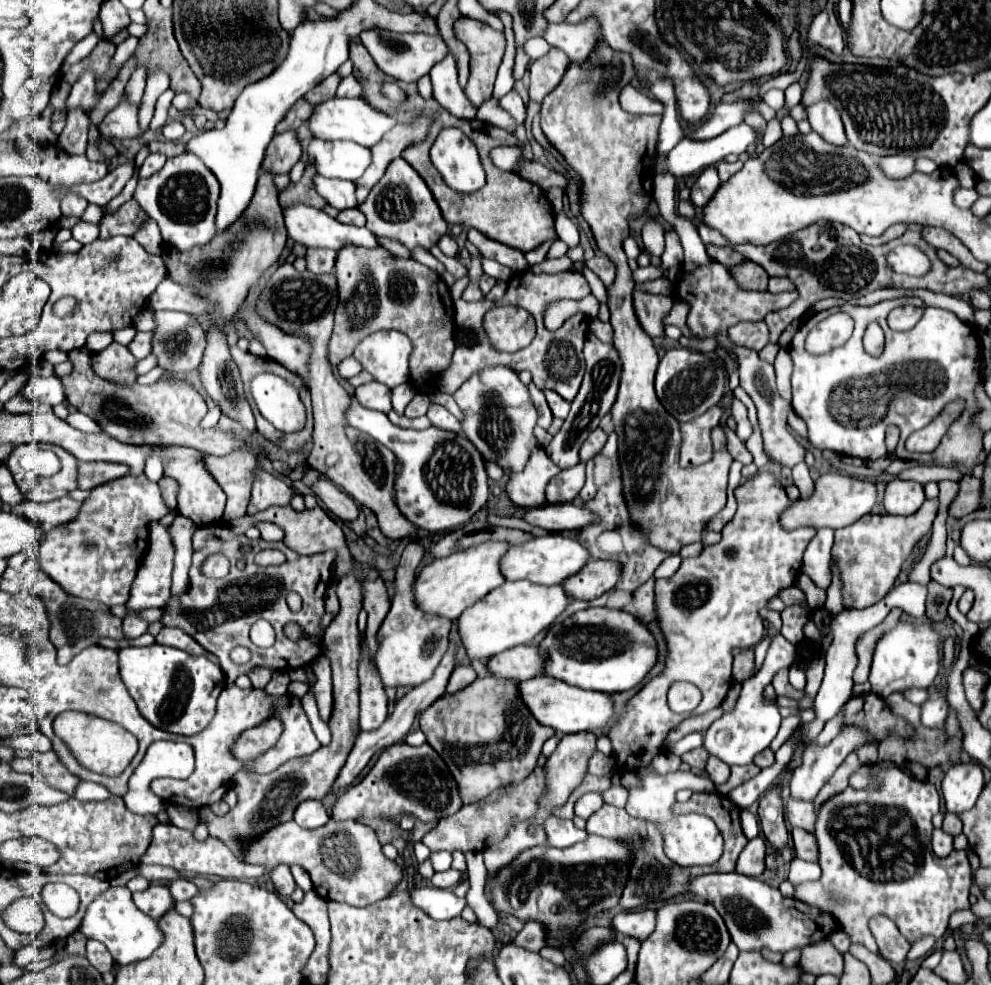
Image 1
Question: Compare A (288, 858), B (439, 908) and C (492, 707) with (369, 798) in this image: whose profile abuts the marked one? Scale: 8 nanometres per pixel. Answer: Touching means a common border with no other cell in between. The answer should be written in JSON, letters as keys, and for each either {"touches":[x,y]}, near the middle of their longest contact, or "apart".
{"A":{"touches":[349,819]},"B":"apart","C":{"touches":[449,769]}}

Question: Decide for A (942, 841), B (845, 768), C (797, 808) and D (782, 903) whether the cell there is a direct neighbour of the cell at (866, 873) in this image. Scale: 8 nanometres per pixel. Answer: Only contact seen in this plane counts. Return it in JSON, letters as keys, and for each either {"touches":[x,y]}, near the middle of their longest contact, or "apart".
{"A":{"touches":[933,850]},"B":{"touches":[832,797]},"C":{"touches":[815,822]},"D":{"touches":[808,903]}}

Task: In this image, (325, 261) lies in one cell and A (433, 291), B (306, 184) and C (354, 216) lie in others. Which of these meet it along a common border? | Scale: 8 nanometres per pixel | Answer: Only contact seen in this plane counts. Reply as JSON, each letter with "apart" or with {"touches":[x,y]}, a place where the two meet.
{"A":{"touches":[335,262]},"B":"apart","C":"apart"}

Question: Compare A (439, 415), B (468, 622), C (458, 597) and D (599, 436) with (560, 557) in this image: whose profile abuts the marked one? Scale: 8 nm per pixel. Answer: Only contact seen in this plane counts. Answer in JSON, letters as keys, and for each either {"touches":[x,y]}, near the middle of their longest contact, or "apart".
{"A":"apart","B":{"touches":[533,582]},"C":{"touches":[498,564]},"D":"apart"}

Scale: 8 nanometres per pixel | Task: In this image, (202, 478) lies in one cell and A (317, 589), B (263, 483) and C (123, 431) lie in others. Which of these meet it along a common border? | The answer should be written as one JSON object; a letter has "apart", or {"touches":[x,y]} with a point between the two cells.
{"A":{"touches":[209,524]},"B":"apart","C":{"touches":[184,446]}}

